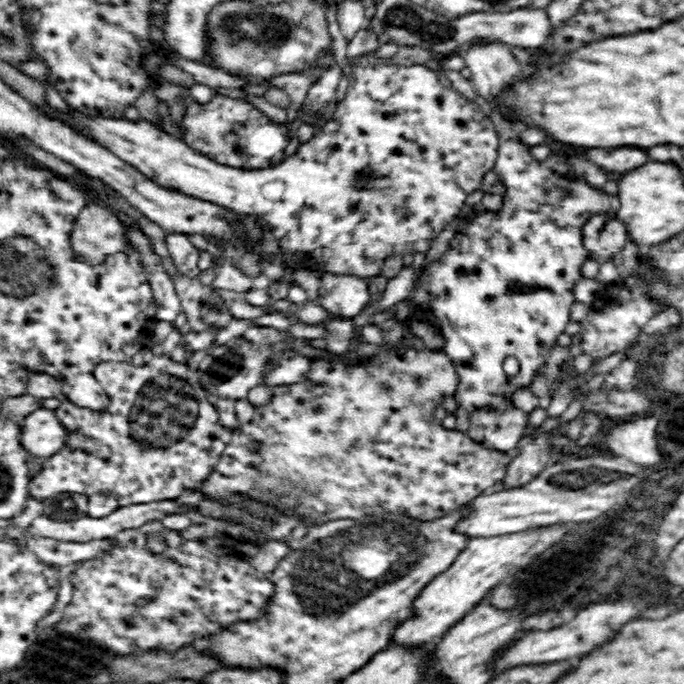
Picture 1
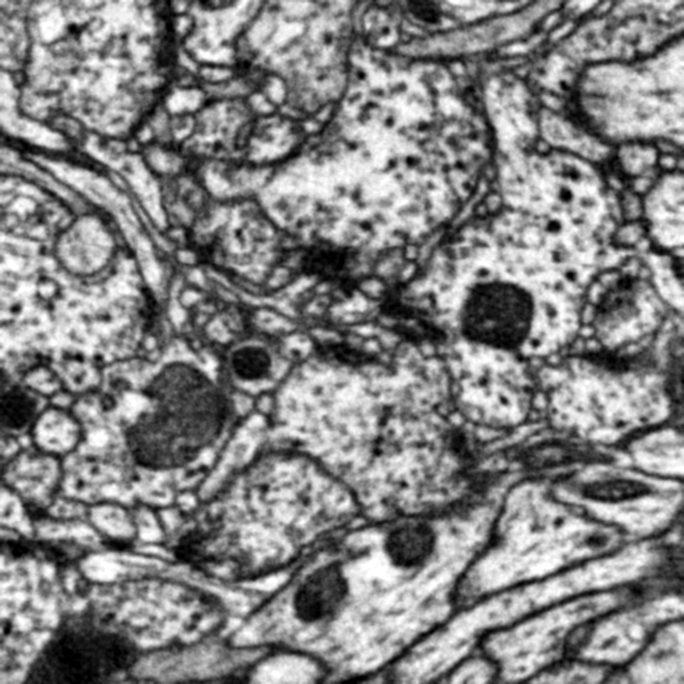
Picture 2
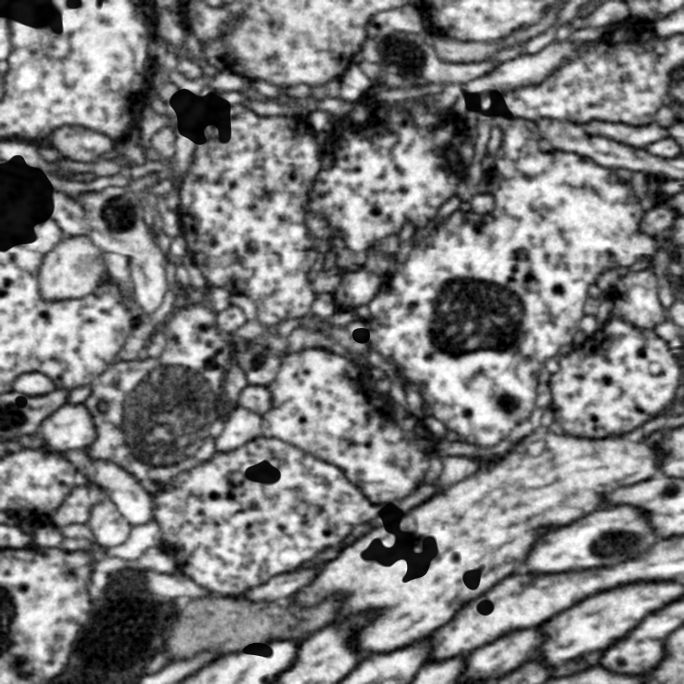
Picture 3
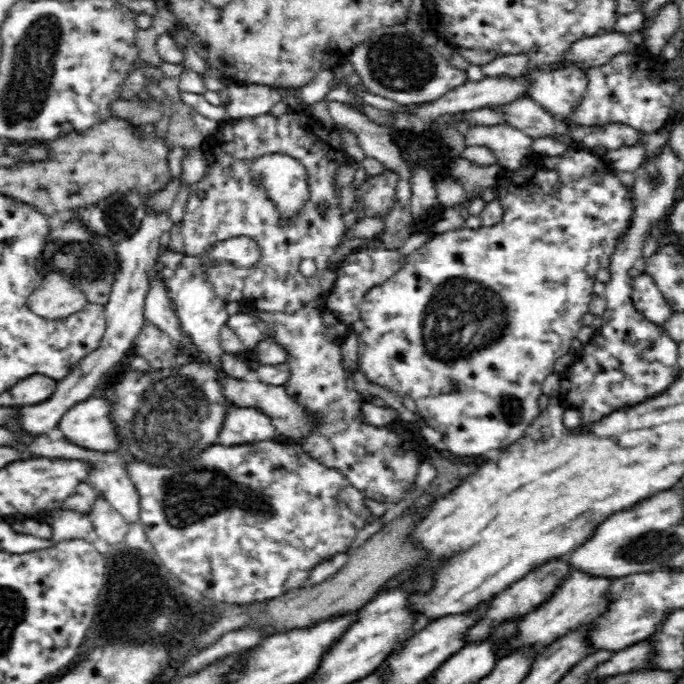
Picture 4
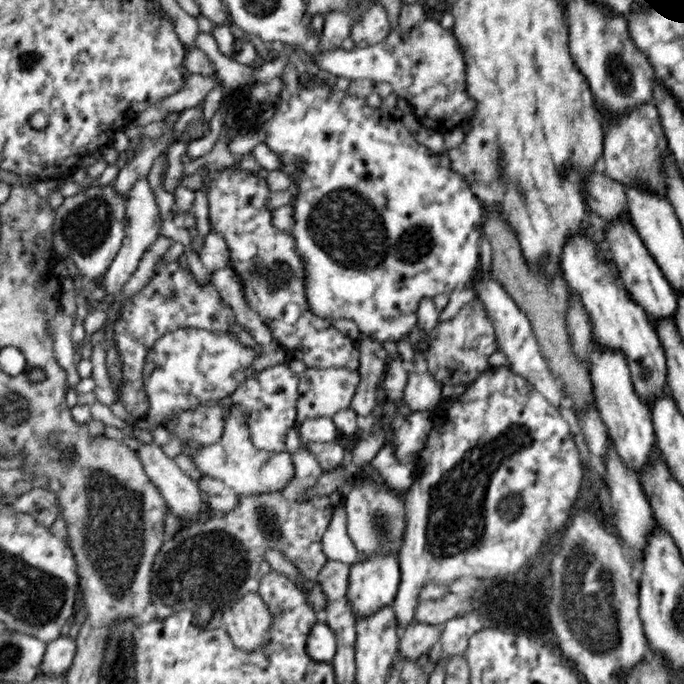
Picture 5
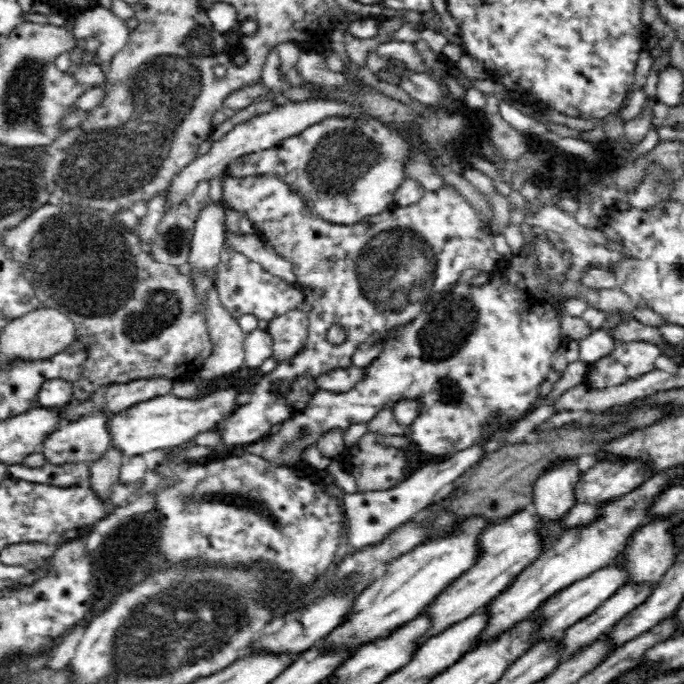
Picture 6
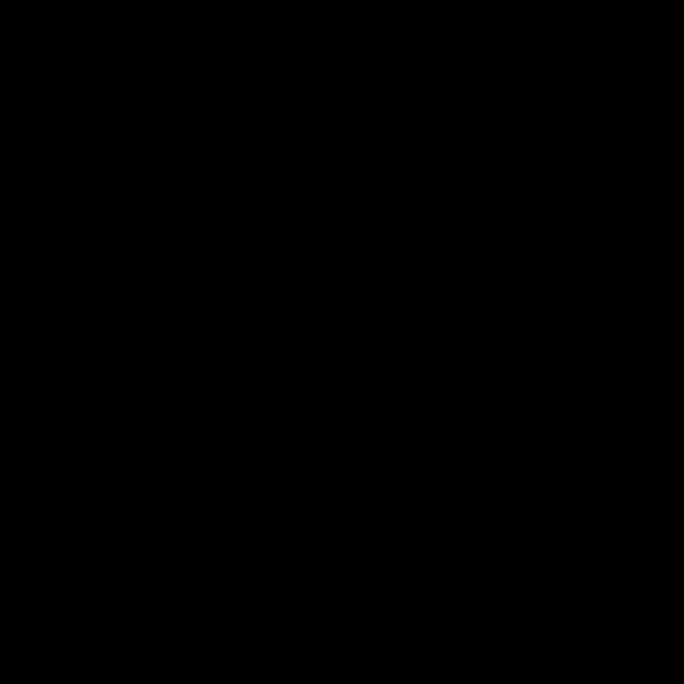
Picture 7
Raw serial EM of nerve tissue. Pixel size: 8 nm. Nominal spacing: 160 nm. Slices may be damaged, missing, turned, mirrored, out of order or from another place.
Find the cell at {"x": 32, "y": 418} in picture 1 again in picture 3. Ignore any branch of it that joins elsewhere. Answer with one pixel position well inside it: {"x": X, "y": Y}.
{"x": 71, "y": 428}

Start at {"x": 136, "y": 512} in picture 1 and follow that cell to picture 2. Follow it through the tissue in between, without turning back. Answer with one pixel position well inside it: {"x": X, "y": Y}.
{"x": 74, "y": 531}

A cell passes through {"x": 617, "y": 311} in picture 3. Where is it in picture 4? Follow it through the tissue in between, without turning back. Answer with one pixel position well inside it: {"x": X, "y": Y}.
{"x": 647, "y": 298}

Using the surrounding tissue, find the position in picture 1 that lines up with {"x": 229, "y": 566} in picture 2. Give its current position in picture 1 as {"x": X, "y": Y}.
{"x": 231, "y": 554}

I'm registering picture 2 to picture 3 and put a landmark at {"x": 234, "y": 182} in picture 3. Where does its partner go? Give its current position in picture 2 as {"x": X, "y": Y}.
{"x": 231, "y": 182}

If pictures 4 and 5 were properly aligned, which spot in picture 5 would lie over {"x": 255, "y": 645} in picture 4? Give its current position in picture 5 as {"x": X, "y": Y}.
{"x": 616, "y": 498}

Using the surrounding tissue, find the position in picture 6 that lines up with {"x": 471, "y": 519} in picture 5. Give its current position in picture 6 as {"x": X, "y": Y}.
{"x": 200, "y": 509}

